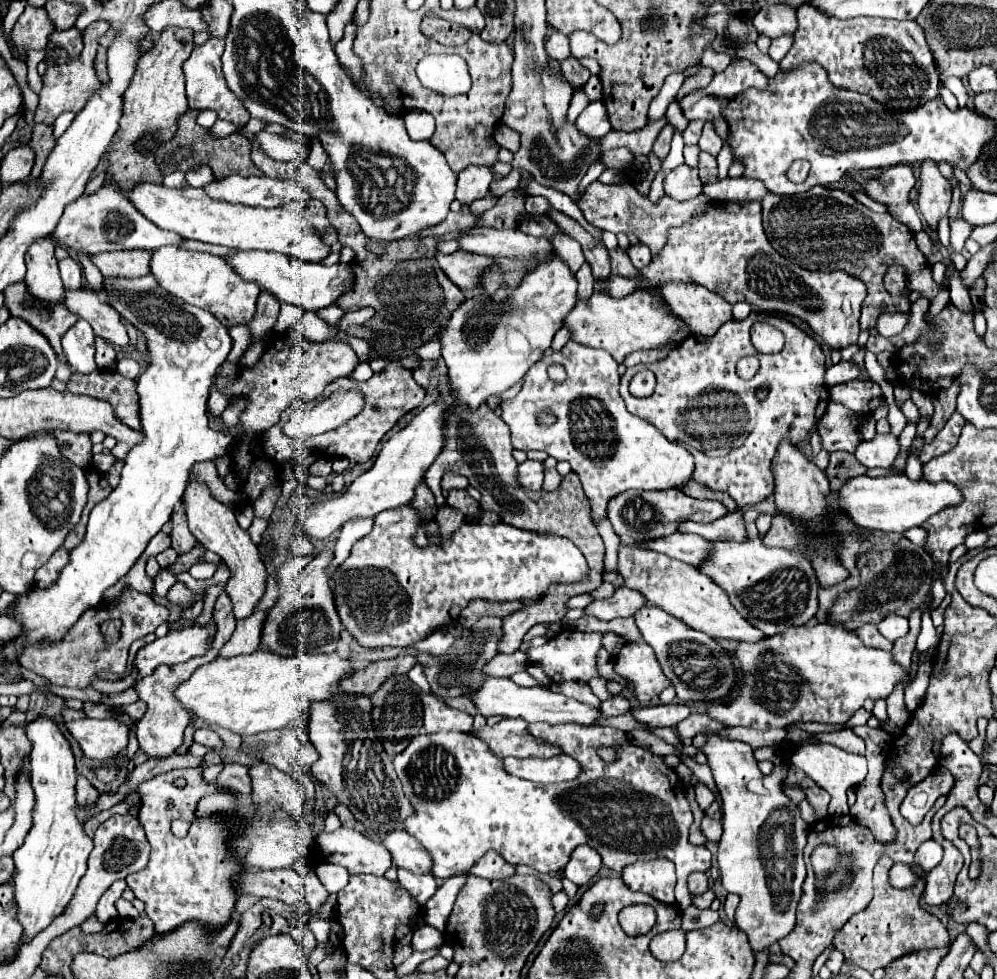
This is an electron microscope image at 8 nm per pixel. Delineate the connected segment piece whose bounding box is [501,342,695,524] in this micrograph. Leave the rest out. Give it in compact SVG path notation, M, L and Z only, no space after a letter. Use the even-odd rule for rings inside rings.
M567 342L557 356L543 358L537 366L531 366L521 392L513 400L505 400L501 408L501 418L511 428L513 448L523 452L543 450L557 460L569 462L571 470L579 474L591 506L593 524L607 518L609 500L621 492L631 488L683 488L693 478L693 456L681 444L665 440L655 426L627 412L619 396L617 362L605 350ZM553 362L561 364L567 372L561 384L555 384L547 376L547 366ZM545 408L557 416L551 428L541 428L537 424L537 414Z

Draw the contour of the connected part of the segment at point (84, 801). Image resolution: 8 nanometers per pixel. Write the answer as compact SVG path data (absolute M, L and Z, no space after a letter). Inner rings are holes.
M79 776L77 778L77 804L81 808L91 808L95 806L97 798L99 798L99 792L83 776Z

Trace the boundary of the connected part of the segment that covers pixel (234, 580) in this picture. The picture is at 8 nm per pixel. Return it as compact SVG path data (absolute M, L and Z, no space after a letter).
M191 482L187 486L187 492L183 494L183 502L185 502L185 510L187 510L187 518L189 518L189 530L193 532L193 536L211 552L219 554L223 558L223 562L227 564L227 568L231 570L231 580L227 582L225 592L229 594L231 602L233 602L233 612L235 618L245 618L253 612L255 604L261 600L261 596L265 594L265 578L267 578L267 570L265 564L259 558L259 548L251 542L247 530L241 530L237 520L235 520L235 512L233 508L217 502L215 498L211 498L207 486L199 484L199 482Z

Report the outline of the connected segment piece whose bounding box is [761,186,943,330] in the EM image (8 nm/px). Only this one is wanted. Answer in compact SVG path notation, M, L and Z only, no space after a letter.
M815 186L813 190L799 194L797 198L777 198L775 194L765 194L763 200L763 228L771 242L771 246L787 260L795 262L797 266L813 272L831 272L831 268L839 268L859 280L867 286L867 298L861 308L861 330L869 330L875 326L875 320L883 312L909 312L909 300L907 298L893 298L883 288L883 276L889 268L889 264L903 264L907 268L907 284L911 290L917 290L925 294L927 298L933 298L943 286L937 286L931 278L931 266L927 264L925 256L917 250L913 232L909 232L907 226L899 224L891 214L875 214L861 202L853 198L853 204L849 204L849 196L841 190L827 190L821 186Z

